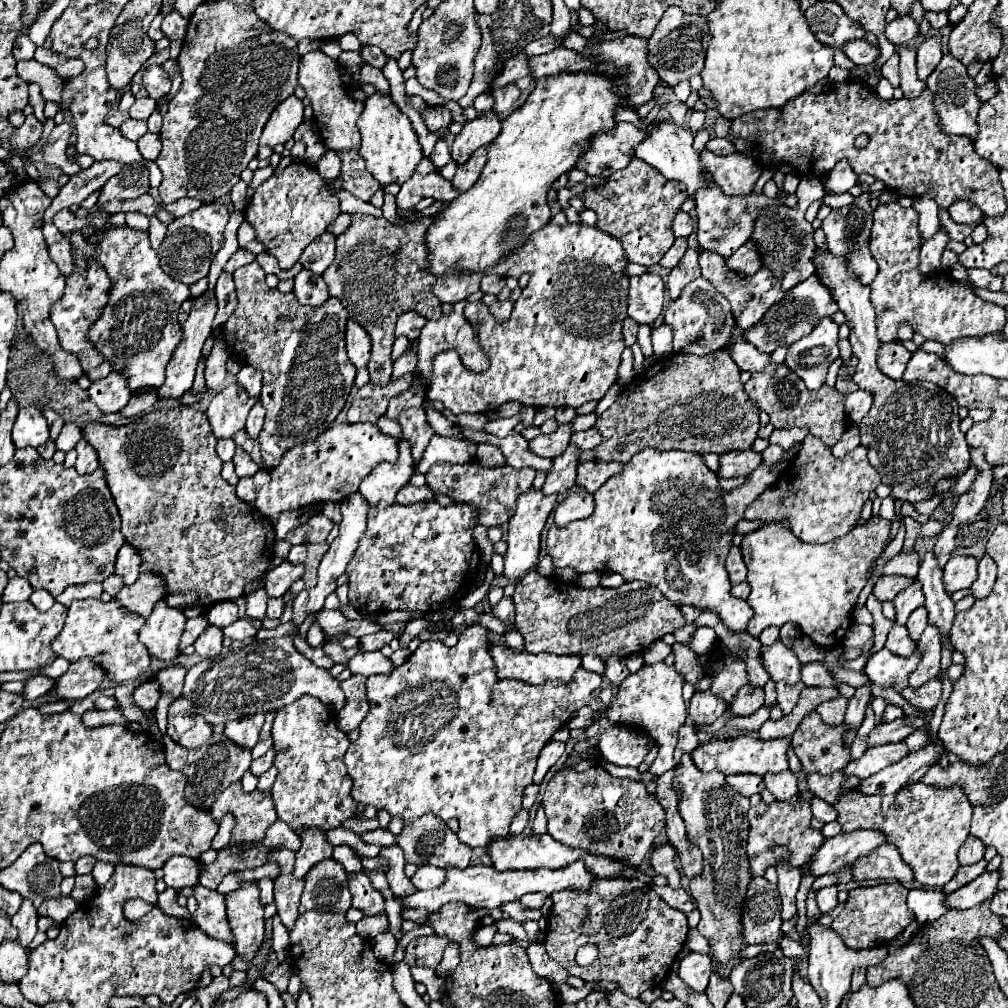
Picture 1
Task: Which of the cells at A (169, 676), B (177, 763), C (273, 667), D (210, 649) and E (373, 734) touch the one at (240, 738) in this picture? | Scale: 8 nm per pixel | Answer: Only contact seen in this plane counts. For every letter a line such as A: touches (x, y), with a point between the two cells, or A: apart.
A: apart
B: touches (235, 742)
C: touches (244, 715)
D: apart
E: apart

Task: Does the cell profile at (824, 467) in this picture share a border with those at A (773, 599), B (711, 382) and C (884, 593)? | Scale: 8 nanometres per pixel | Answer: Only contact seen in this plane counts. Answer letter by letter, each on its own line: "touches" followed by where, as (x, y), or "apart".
A: touches (802, 539)
B: apart
C: apart

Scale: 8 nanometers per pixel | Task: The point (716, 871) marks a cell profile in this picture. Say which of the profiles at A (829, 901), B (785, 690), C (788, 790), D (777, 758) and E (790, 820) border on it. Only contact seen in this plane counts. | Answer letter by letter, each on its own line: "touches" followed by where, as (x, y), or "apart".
A: apart
B: apart
C: apart
D: touches (702, 769)
E: touches (746, 843)

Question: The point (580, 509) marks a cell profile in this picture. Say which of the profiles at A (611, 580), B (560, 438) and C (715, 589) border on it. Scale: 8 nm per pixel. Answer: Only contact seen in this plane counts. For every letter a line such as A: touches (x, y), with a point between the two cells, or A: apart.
A: apart
B: apart
C: touches (579, 519)

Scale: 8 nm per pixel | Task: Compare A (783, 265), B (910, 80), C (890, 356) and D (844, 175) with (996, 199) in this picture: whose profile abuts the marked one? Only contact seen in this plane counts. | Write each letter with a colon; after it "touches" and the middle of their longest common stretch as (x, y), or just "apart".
A: touches (811, 176)
B: touches (915, 97)
C: apart
D: touches (848, 164)

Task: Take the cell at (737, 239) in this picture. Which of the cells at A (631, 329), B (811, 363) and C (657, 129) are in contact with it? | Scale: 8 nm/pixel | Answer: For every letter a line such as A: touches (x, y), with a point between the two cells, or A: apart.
A: apart
B: apart
C: touches (703, 179)

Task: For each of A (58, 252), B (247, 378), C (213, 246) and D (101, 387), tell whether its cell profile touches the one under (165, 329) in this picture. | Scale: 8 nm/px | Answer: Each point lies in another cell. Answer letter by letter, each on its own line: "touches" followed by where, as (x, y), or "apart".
A: touches (72, 253)
B: apart
C: touches (168, 273)
D: touches (124, 376)

